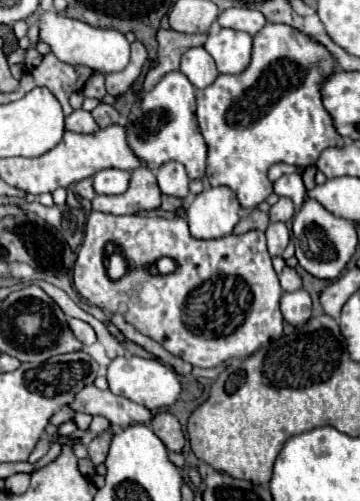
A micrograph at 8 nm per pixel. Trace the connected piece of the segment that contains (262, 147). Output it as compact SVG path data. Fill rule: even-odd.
M268 24L254 36L252 66L236 76L220 74L210 86L196 92L196 118L204 140L208 142L206 180L210 186L228 186L242 208L256 208L270 196L270 180L266 176L272 164L296 164L302 170L314 164L322 150L344 146L344 138L332 130L332 118L320 102L320 82L332 74L334 58L324 46L312 42L304 32L284 24Z

